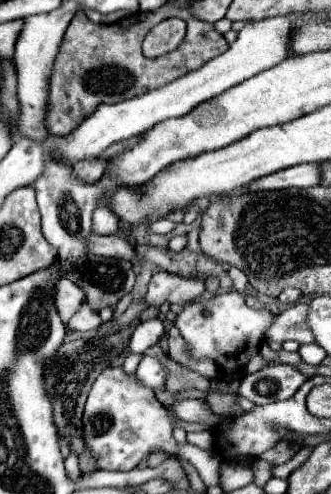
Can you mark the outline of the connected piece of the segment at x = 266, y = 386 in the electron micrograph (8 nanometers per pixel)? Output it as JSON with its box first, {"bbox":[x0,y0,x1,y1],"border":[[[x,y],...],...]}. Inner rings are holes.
{"bbox":[237,365,309,403],"border":[[[269,365],[253,375],[245,375],[237,393],[253,403],[273,403],[289,399],[309,379],[295,365]]]}

